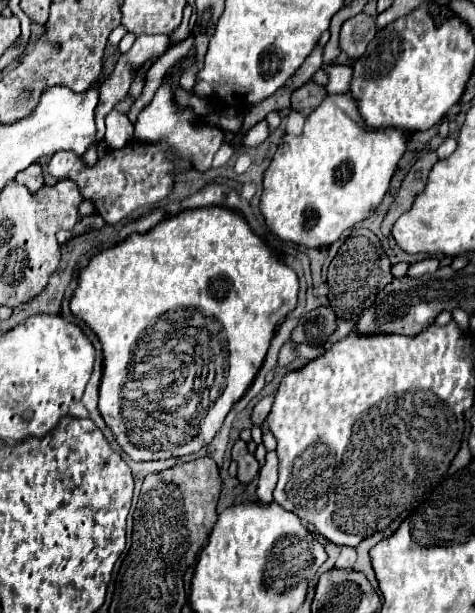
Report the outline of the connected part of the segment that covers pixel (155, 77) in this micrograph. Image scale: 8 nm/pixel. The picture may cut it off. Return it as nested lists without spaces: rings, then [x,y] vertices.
[[[191,35],[185,41],[169,47],[166,53],[153,63],[147,73],[146,83],[140,99],[130,107],[127,114],[133,124],[136,122],[140,111],[152,100],[156,89],[160,86],[169,68],[173,67],[174,64],[181,60],[193,46],[194,36]]]

